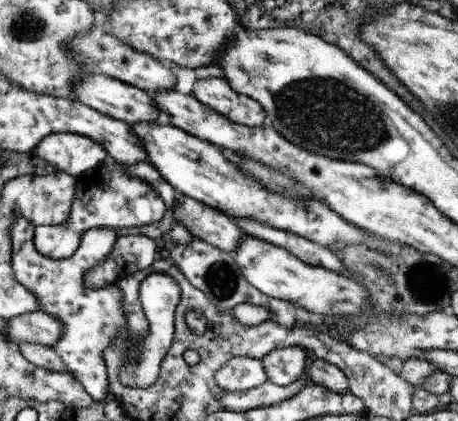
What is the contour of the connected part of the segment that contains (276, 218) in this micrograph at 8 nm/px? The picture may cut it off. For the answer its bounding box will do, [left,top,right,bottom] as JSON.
[130,122,392,251]

